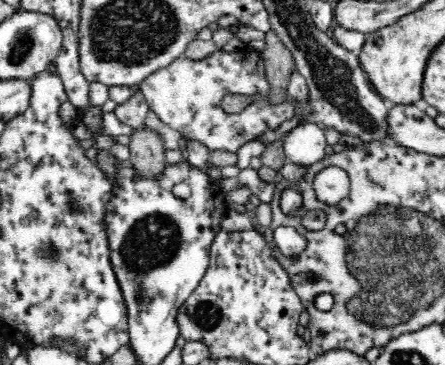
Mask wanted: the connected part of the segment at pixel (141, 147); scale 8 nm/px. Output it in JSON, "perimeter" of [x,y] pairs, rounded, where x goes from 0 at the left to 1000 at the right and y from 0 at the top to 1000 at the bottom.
{"perimeter":[[[330,348],[301,356],[292,378],[288,458],[324,496],[357,496],[375,468],[369,386]]]}

